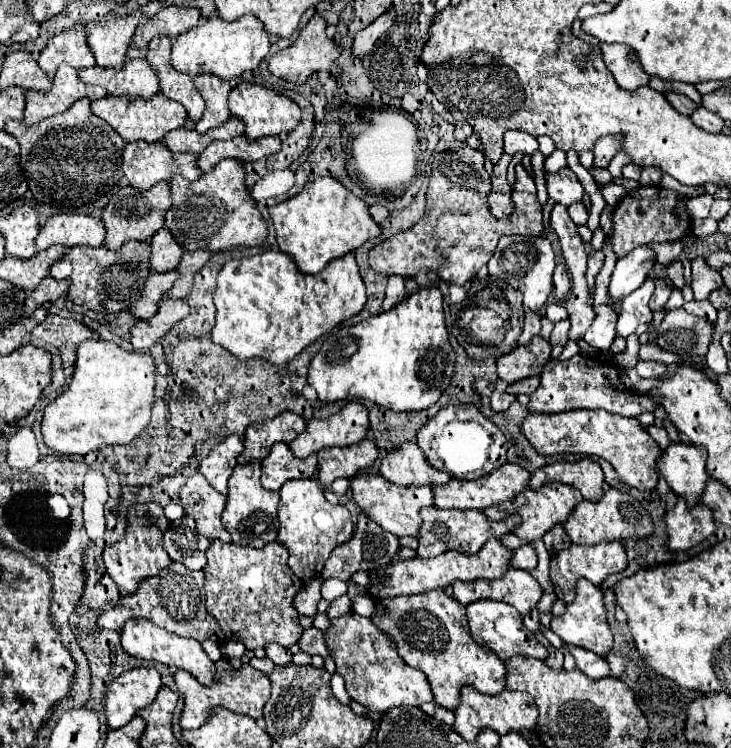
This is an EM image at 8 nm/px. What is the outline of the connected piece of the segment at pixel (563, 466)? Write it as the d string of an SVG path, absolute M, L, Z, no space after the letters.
M582 459L574 463L558 461L542 469L546 473L546 481L572 485L584 495L586 501L600 501L604 493L604 473L600 465L592 459Z

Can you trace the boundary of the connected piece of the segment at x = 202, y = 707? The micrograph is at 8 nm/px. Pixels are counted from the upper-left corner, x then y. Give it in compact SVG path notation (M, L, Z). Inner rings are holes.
M220 659L216 663L216 675L214 675L212 687L200 685L188 671L178 671L174 675L174 681L176 681L180 693L184 695L184 711L182 711L182 717L180 717L182 729L202 727L206 723L206 719L210 717L210 713L214 713L214 709L218 709L218 707L224 707L232 713L248 715L252 719L260 719L264 703L270 697L268 675L264 675L262 671L256 671L252 665L242 665L242 669L236 671L236 669L232 669L232 665L226 659Z

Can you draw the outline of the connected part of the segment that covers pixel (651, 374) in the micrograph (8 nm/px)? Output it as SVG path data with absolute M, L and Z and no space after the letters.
M638 361L636 371L642 379L656 379L666 371L664 363L654 363L654 361Z

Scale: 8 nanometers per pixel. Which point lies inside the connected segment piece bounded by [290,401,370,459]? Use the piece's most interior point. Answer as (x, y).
(350, 425)

